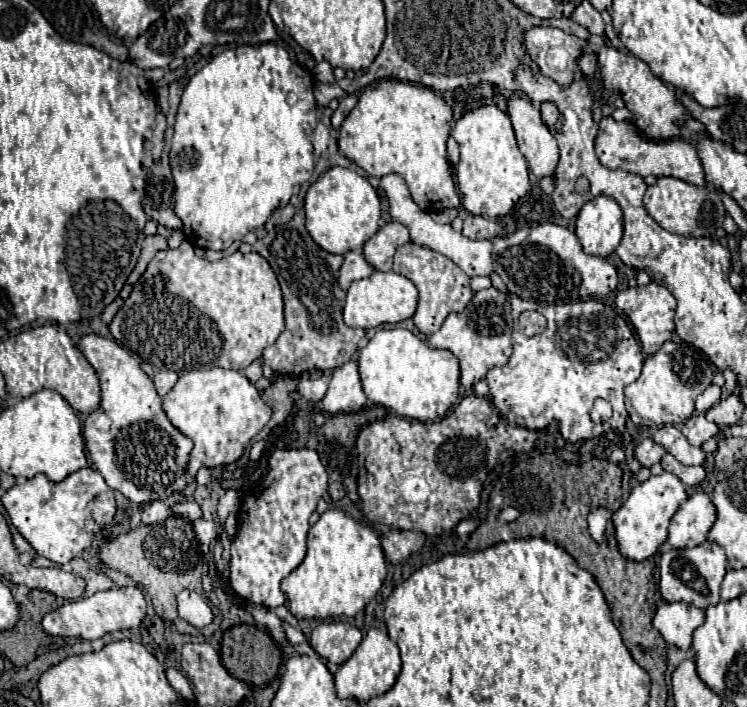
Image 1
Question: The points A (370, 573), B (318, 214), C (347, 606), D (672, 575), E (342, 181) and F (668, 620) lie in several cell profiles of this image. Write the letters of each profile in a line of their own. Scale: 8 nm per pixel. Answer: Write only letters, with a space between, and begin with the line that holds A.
A C
B E
D
F

